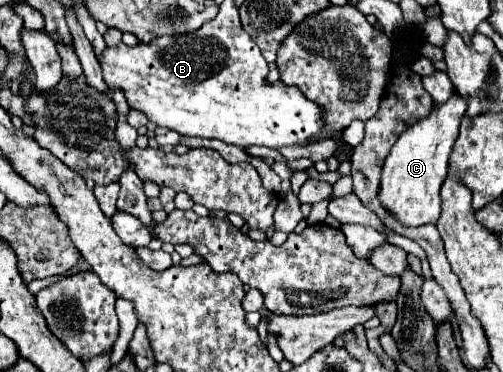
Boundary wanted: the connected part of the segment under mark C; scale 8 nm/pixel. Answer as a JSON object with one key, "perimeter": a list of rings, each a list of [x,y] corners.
{"perimeter":[[[454,95],[444,105],[436,103],[432,115],[428,115],[428,119],[416,121],[416,125],[406,129],[394,143],[390,155],[386,157],[378,199],[382,207],[404,227],[420,227],[438,221],[442,203],[440,187],[448,173],[448,157],[456,141],[456,133],[464,111],[466,105],[460,95]]]}

